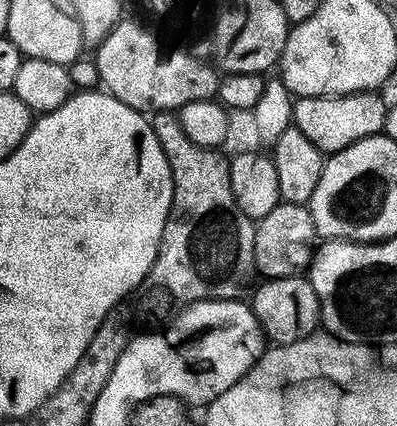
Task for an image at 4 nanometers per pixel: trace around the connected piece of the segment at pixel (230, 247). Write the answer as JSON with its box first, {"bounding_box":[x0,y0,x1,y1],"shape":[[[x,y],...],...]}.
{"bounding_box":[134,111,256,321],"shape":[[[156,111],[151,114],[150,124],[154,135],[158,139],[158,143],[162,147],[162,151],[166,155],[166,159],[172,168],[172,206],[168,212],[166,219],[166,227],[162,231],[162,239],[160,240],[160,250],[154,259],[154,263],[150,267],[150,271],[144,276],[144,281],[137,287],[134,300],[136,300],[136,313],[144,321],[164,321],[175,318],[181,309],[194,304],[196,301],[230,301],[241,296],[240,292],[248,285],[248,280],[254,277],[256,273],[256,260],[254,259],[254,235],[256,227],[254,222],[247,217],[232,197],[230,191],[230,177],[228,175],[228,161],[220,158],[221,155],[217,150],[207,149],[206,147],[198,147],[196,143],[190,143],[186,139],[182,127],[180,126],[179,116],[172,111]]]}

